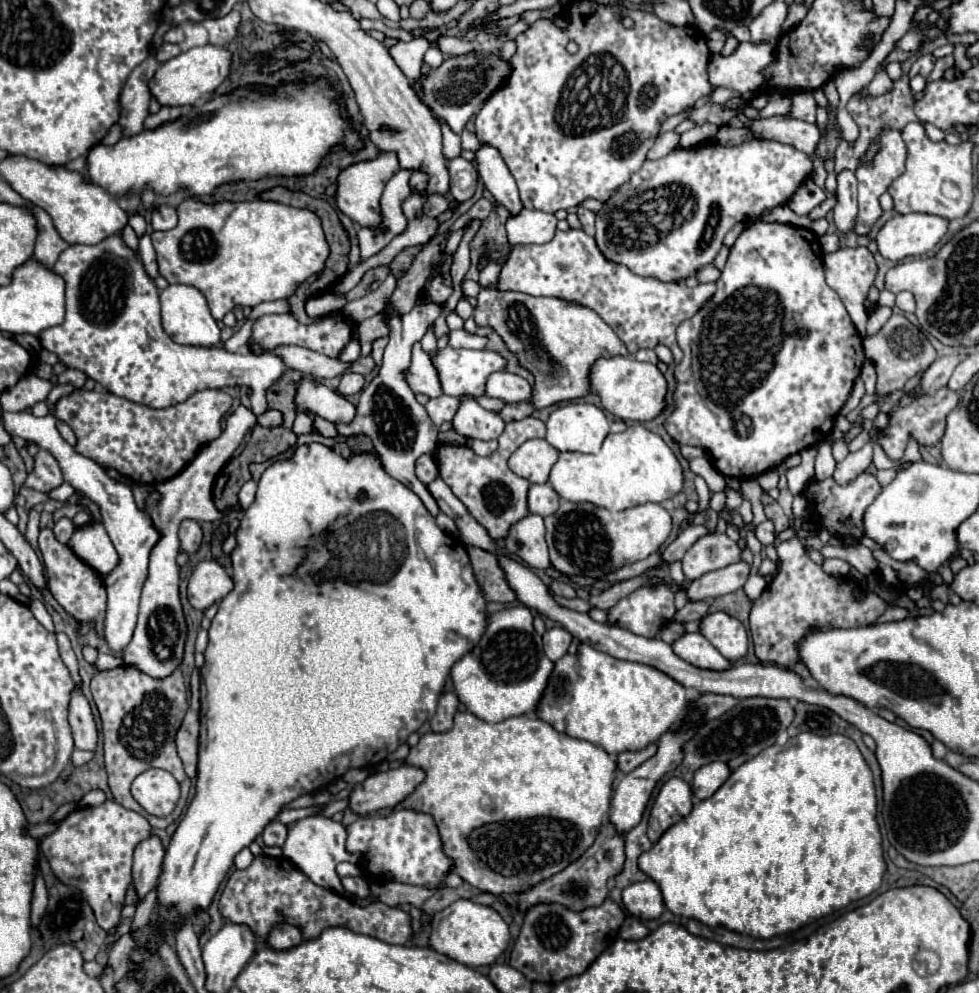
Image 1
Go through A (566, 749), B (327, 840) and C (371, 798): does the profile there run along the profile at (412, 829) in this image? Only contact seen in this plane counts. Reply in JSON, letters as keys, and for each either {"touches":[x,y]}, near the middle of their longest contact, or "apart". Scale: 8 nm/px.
{"A":{"touches":[436,828]},"B":{"touches":[349,850]},"C":{"touches":[376,811]}}

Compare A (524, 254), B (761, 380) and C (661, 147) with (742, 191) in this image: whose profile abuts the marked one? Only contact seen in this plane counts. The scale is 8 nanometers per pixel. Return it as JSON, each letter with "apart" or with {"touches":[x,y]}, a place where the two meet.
{"A":{"touches":[629,268]},"B":{"touches":[753,218]},"C":{"touches":[660,157]}}

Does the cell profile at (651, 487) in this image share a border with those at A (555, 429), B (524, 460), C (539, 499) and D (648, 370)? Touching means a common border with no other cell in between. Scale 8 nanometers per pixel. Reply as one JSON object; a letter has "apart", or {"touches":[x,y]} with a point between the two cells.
{"A":{"touches":[586,453]},"B":{"touches":[551,467]},"C":{"touches":[554,490]},"D":{"touches":[636,422]}}

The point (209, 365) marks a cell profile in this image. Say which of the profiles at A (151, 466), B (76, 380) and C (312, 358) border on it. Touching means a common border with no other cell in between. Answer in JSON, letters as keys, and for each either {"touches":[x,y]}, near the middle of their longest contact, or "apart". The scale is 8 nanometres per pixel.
{"A":{"touches":[154,407]},"B":{"touches":[79,371]},"C":{"touches":[279,357]}}

